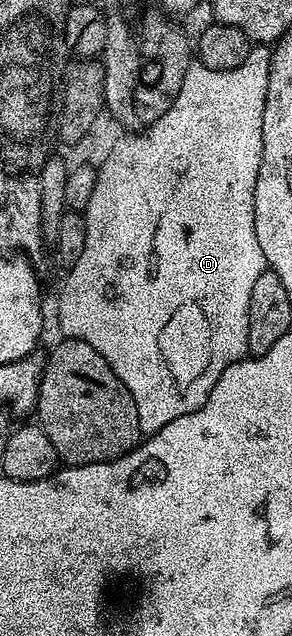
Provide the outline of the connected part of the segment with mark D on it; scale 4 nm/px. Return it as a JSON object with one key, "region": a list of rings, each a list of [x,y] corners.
{"region":[[[264,45],[253,46],[249,50],[246,61],[242,65],[235,67],[233,71],[210,69],[205,63],[192,61],[189,68],[186,69],[186,77],[182,77],[182,89],[178,89],[176,100],[170,105],[170,109],[166,109],[166,113],[162,113],[162,117],[158,117],[158,121],[154,121],[150,127],[143,128],[139,133],[129,134],[132,135],[129,139],[124,139],[121,143],[113,145],[112,152],[104,159],[104,164],[99,164],[96,172],[94,193],[90,193],[90,201],[84,206],[82,214],[85,219],[86,229],[85,248],[82,249],[82,255],[67,268],[68,276],[64,279],[64,288],[61,289],[60,300],[56,303],[56,319],[60,322],[61,331],[59,334],[69,339],[86,341],[86,345],[98,349],[98,353],[102,353],[102,357],[106,357],[106,365],[110,365],[110,369],[114,369],[118,381],[122,381],[122,385],[126,385],[126,389],[130,389],[130,397],[134,397],[134,405],[138,405],[138,425],[145,436],[153,435],[158,429],[170,425],[170,421],[178,421],[178,417],[186,417],[186,413],[194,413],[198,409],[202,409],[202,405],[206,405],[206,397],[210,397],[214,385],[218,385],[218,377],[222,377],[222,373],[226,373],[226,369],[230,365],[234,365],[249,354],[250,293],[254,289],[255,283],[258,282],[258,277],[262,277],[262,273],[266,270],[262,245],[258,245],[258,233],[254,233],[254,185],[258,181],[258,169],[260,168],[262,149],[264,148],[264,142],[262,141],[262,113],[266,105],[266,93],[268,92],[271,72],[272,51]]]}

